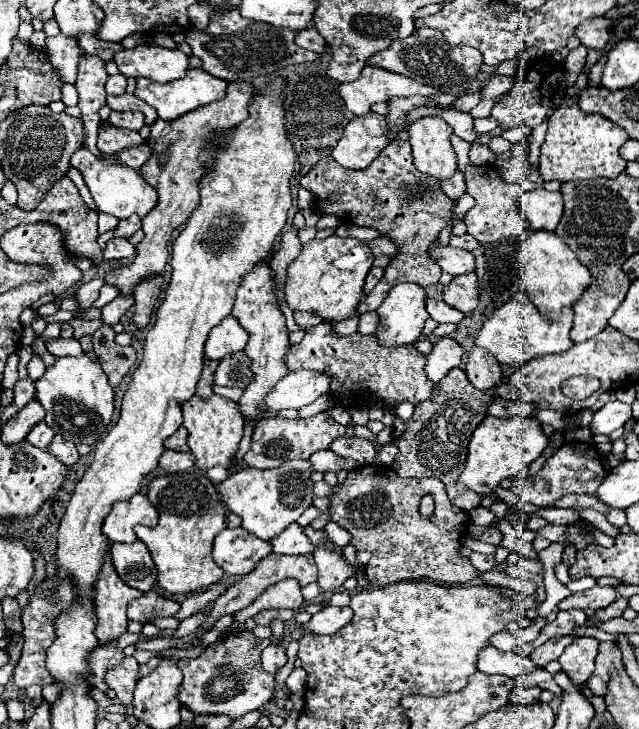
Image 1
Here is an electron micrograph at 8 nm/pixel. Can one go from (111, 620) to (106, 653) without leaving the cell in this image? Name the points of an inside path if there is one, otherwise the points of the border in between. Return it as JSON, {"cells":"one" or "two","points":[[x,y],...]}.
{"cells":"two","points":[[100,644],[110,644],[111,642],[118,640],[121,636],[124,636],[128,631]]}

